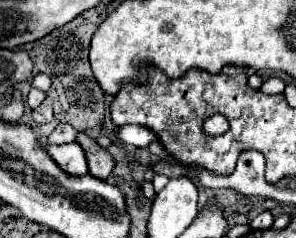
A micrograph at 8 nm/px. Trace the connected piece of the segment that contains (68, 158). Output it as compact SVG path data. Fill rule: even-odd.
M65 143L65 145L45 145L49 155L61 165L63 171L71 175L85 175L87 173L87 159L81 149L81 145L75 143Z

